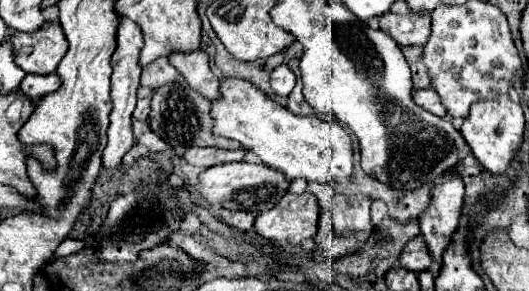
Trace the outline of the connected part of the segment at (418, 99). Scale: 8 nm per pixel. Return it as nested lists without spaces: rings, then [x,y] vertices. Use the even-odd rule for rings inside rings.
[[[423,89],[423,91],[413,91],[413,101],[427,109],[429,113],[437,115],[437,117],[443,117],[445,115],[445,107],[441,105],[441,99],[437,97],[437,91],[435,89]]]

